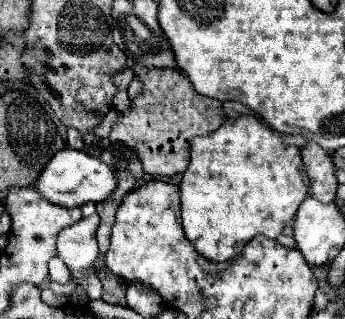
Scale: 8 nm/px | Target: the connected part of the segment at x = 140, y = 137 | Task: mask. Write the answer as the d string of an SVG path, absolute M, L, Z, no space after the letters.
M134 65L132 69L142 83L142 93L130 99L128 111L118 115L110 141L134 149L144 173L154 179L184 173L190 163L190 141L196 135L214 133L224 123L222 101L198 95L188 77L176 69L144 69L144 65Z

